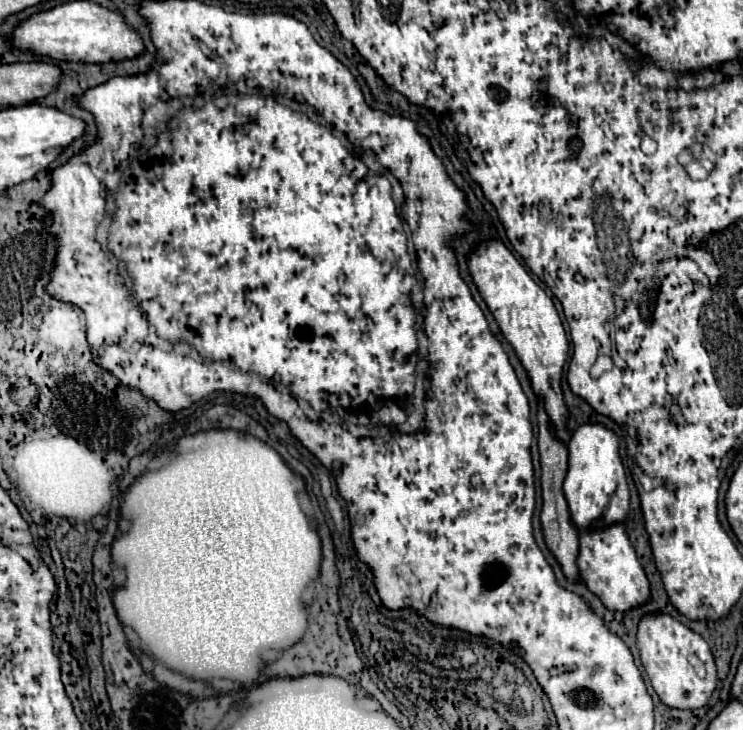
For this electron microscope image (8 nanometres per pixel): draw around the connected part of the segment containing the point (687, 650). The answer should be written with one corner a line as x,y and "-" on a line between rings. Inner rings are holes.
666,614
644,616
638,624
638,650
642,666
658,698
676,710
698,710
716,690
716,666
706,640

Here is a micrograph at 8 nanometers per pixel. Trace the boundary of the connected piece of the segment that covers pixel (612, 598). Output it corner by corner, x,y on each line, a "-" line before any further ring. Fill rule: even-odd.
614,524
608,528
588,530
580,534
578,568
588,590
594,592
602,600
602,604
612,612
628,612
632,608
644,606
650,600
648,578
626,536
624,524

